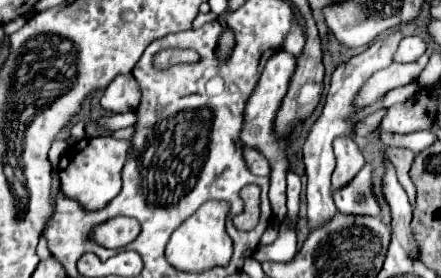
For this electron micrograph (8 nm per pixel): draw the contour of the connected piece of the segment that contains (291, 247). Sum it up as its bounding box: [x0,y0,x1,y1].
[255,226,297,262]

